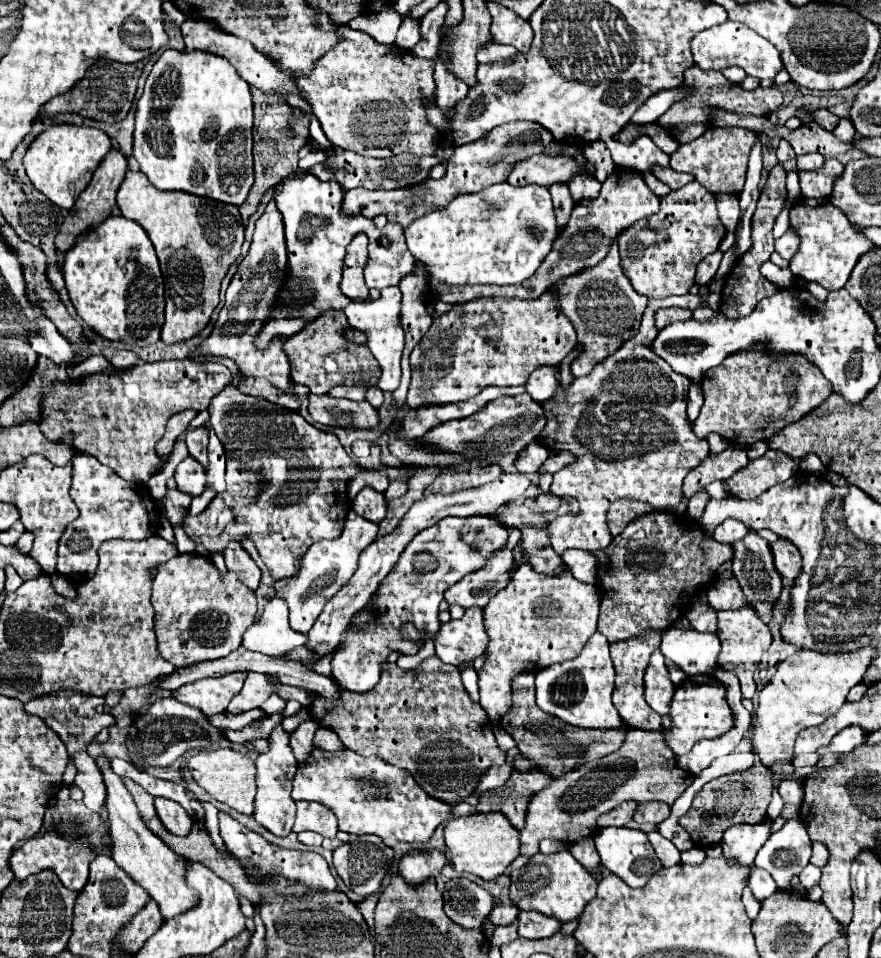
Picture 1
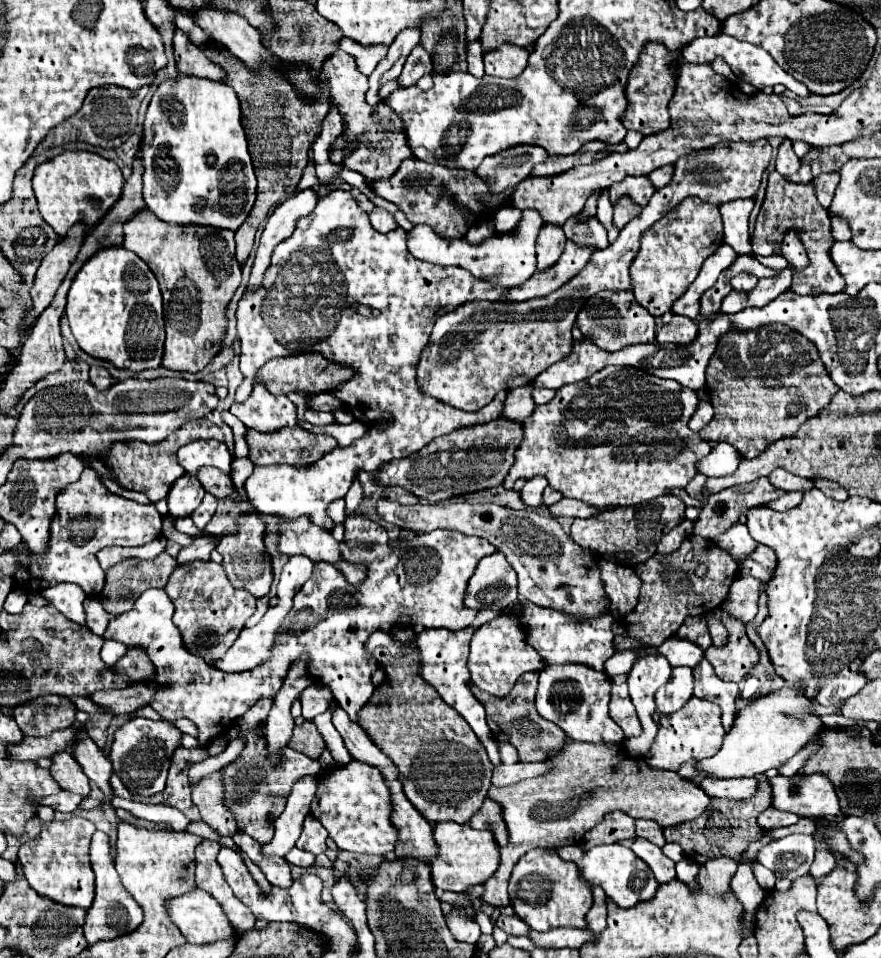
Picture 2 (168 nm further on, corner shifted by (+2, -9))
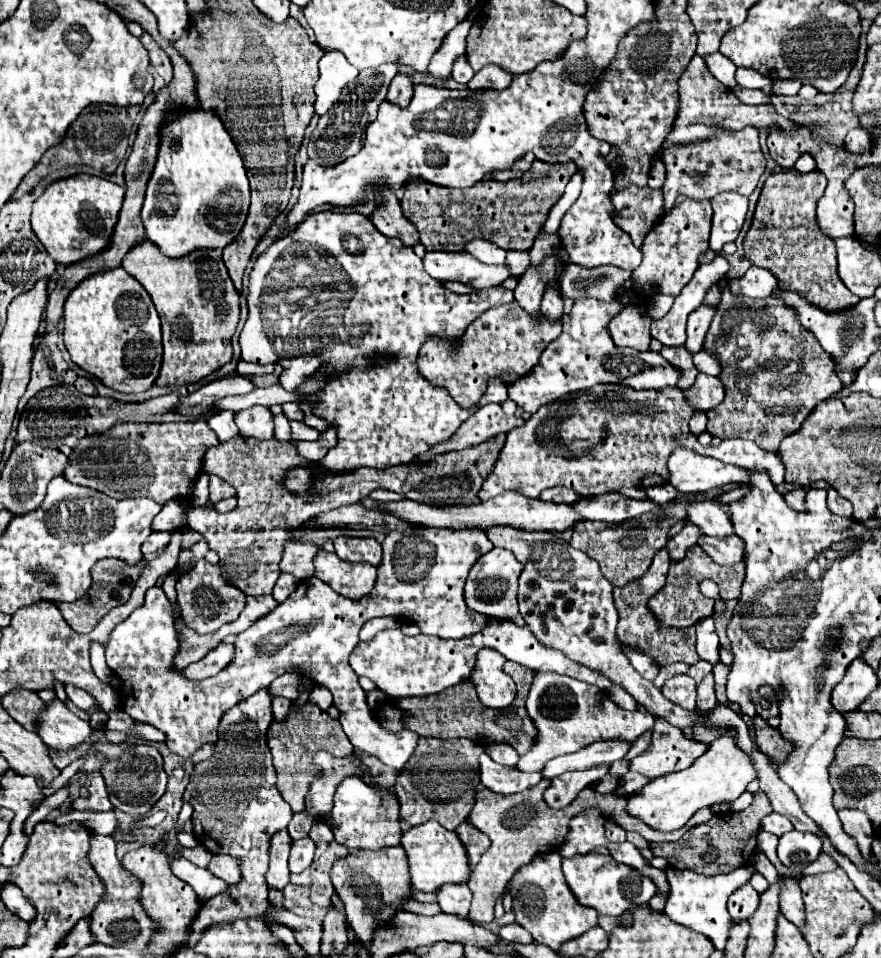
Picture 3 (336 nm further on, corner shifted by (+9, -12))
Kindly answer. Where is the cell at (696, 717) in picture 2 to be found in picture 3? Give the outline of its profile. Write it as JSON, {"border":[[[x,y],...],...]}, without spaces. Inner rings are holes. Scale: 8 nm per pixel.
{"border":[[[656,719],[652,731],[650,747],[630,761],[630,771],[642,773],[648,779],[688,769],[710,747],[696,737],[686,737],[680,727],[662,719]]]}

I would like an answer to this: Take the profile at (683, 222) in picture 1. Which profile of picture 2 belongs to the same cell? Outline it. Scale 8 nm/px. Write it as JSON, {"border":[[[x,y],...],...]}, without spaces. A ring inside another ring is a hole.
{"border":[[[685,198],[665,218],[655,222],[643,238],[641,250],[631,264],[633,294],[655,318],[671,310],[673,302],[685,294],[697,278],[703,262],[723,244],[723,222],[719,206],[707,204],[701,198]]]}

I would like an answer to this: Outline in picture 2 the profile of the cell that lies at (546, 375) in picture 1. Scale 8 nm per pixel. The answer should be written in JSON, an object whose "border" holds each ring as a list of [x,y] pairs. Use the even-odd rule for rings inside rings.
{"border":[[[519,386],[515,390],[509,390],[507,398],[505,398],[505,404],[503,404],[503,410],[501,410],[501,418],[507,418],[507,420],[513,420],[513,422],[523,422],[527,416],[533,414],[533,398],[531,398],[531,386]]]}

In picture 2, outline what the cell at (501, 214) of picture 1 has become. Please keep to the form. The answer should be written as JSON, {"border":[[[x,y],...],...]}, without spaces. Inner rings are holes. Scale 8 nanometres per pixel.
{"border":[[[523,210],[523,220],[515,232],[495,234],[493,238],[485,240],[481,246],[471,246],[465,238],[447,240],[447,238],[437,236],[429,226],[415,226],[407,234],[409,236],[407,246],[409,246],[409,252],[423,262],[431,262],[431,264],[439,264],[439,266],[459,266],[459,268],[471,272],[479,280],[487,280],[487,282],[493,282],[499,286],[513,288],[513,286],[523,284],[537,270],[535,240],[539,236],[541,226],[543,226],[543,222],[541,222],[541,216],[537,210]]]}

